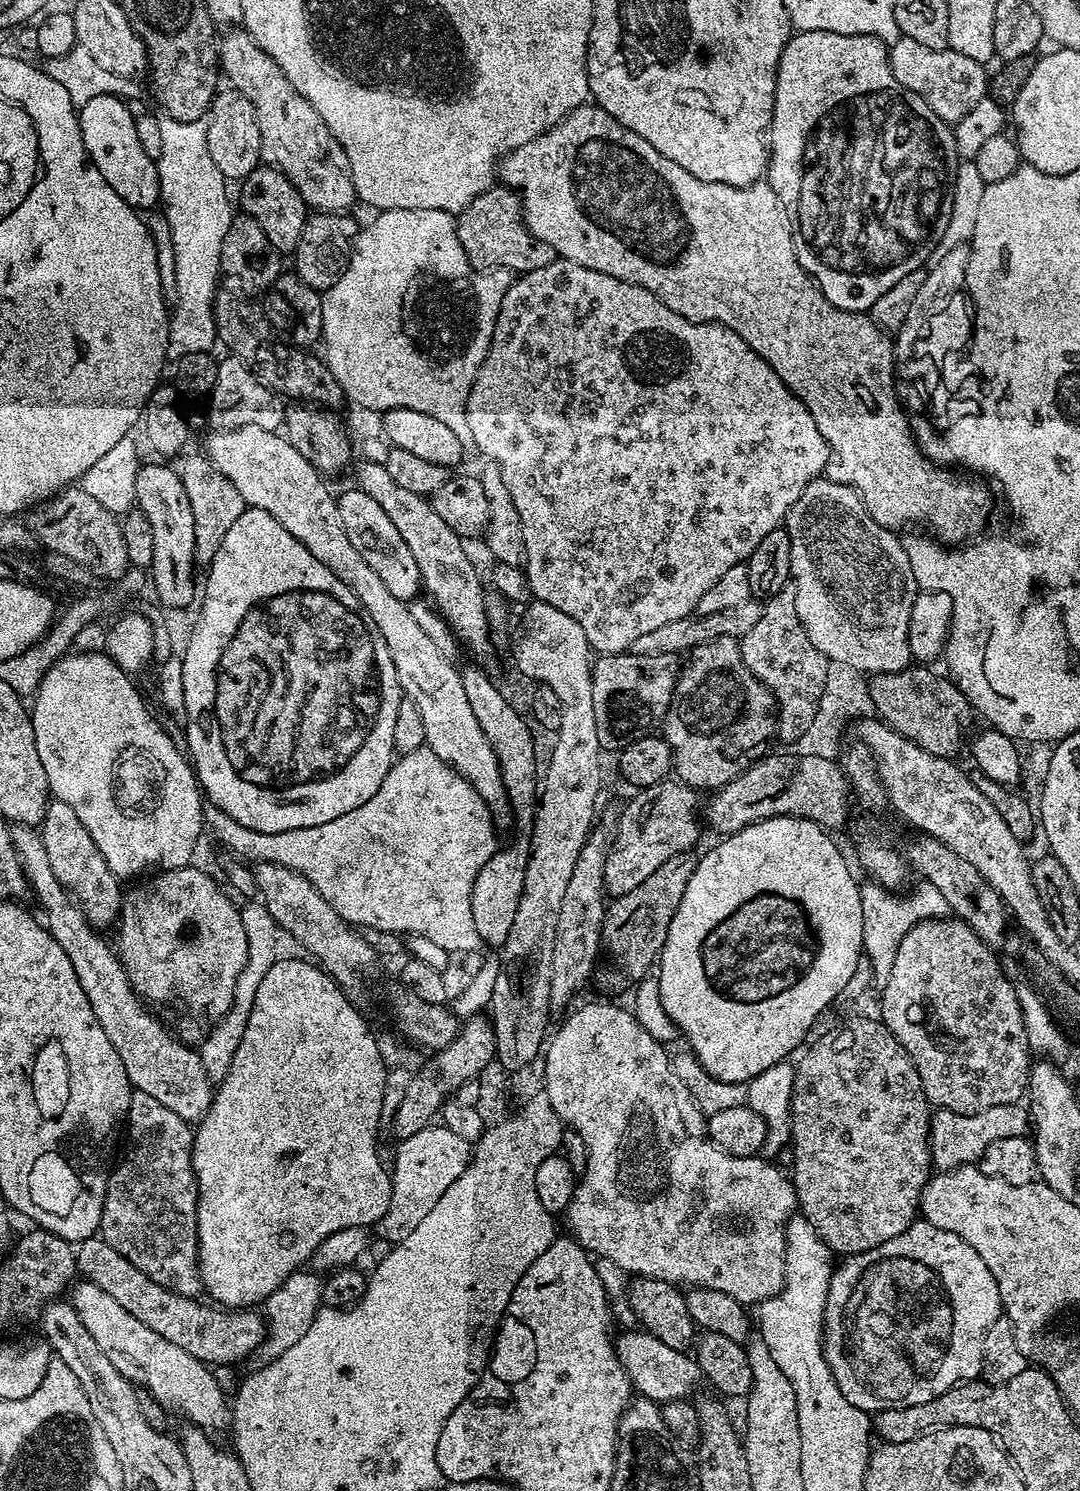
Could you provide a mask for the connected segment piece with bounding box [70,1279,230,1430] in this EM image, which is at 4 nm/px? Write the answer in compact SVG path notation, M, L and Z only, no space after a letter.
M86 1279L73 1283L70 1288L70 1303L72 1308L82 1318L86 1330L98 1342L102 1354L114 1362L114 1370L122 1374L133 1385L149 1392L152 1397L173 1413L181 1412L189 1416L191 1423L197 1428L213 1430L212 1428L227 1429L230 1424L230 1400L225 1389L215 1380L213 1369L203 1364L198 1358L186 1354L174 1342L166 1342L162 1334L154 1334L150 1326L138 1322L134 1314L130 1314L106 1290Z

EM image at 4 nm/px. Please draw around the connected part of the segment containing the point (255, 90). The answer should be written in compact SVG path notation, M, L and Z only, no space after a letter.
M232 30L228 37L221 39L218 44L218 64L231 87L237 88L250 102L258 118L258 134L260 135L260 158L265 165L278 169L302 194L304 203L316 212L347 213L351 204L357 203L354 178L350 170L350 158L346 150L338 142L338 138L326 126L322 114L314 110L312 103L303 96L286 78L286 74L256 45L256 39L247 30Z

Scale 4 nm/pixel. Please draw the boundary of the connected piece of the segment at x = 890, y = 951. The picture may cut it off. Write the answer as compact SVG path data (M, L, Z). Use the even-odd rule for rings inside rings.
M877 882L865 883L860 889L862 898L862 934L864 935L863 953L870 956L873 962L873 974L880 982L887 981L898 953L899 943L910 929L920 920L943 917L949 911L948 903L934 885L920 882L909 896L895 896L895 891Z

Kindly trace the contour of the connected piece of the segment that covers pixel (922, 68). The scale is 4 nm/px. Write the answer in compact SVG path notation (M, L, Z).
M901 36L888 48L888 61L894 78L902 82L906 90L918 94L918 98L922 98L922 102L926 102L926 106L930 106L930 110L934 110L934 114L945 122L955 122L970 114L970 110L974 110L974 106L985 99L990 88L990 76L985 65L949 47L941 52L930 50L930 46L918 46L914 38Z

